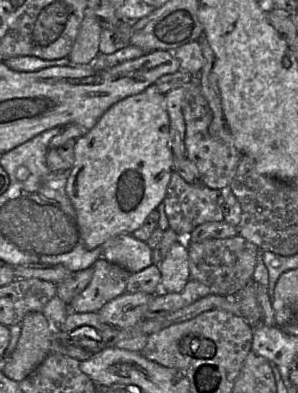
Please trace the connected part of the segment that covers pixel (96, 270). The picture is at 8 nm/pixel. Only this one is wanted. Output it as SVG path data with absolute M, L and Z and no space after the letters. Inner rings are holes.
M99 258L93 267L93 275L87 287L69 304L77 313L97 312L112 299L126 292L130 272L119 265Z

